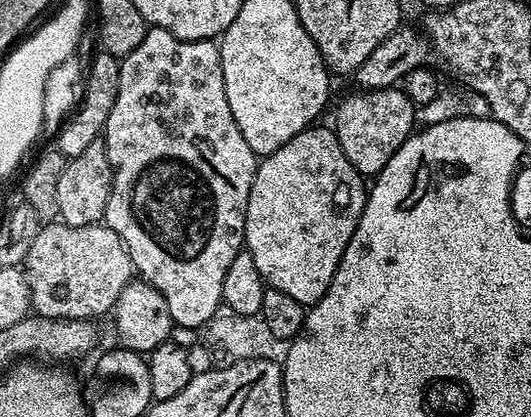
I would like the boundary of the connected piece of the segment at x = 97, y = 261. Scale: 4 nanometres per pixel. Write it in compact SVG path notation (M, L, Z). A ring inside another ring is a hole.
M63 222L43 225L27 251L22 271L31 290L33 313L51 320L96 320L106 312L111 313L117 298L134 276L132 260L125 250L125 244L114 230L103 223L82 227L71 227Z

